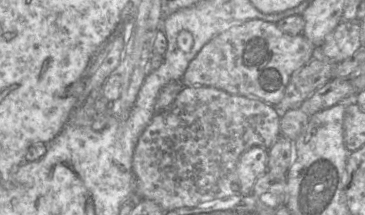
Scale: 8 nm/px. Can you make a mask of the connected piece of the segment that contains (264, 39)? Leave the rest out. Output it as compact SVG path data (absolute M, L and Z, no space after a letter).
M251 19L210 40L190 62L182 83L184 87L215 87L276 106L283 99L293 73L316 55L317 48L303 34L290 35L275 23Z

